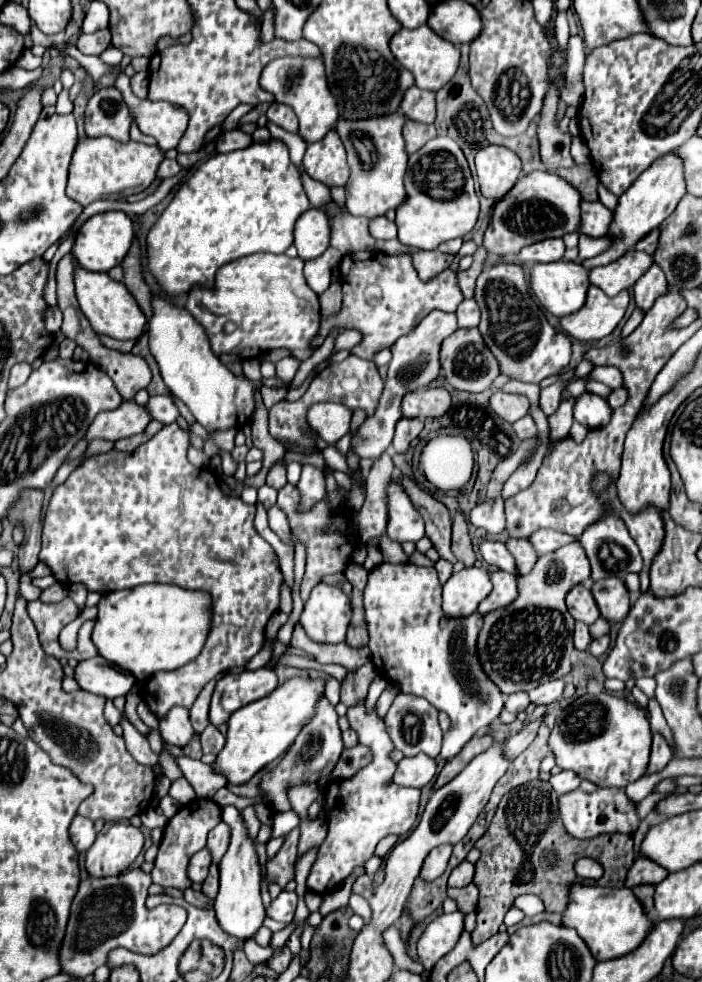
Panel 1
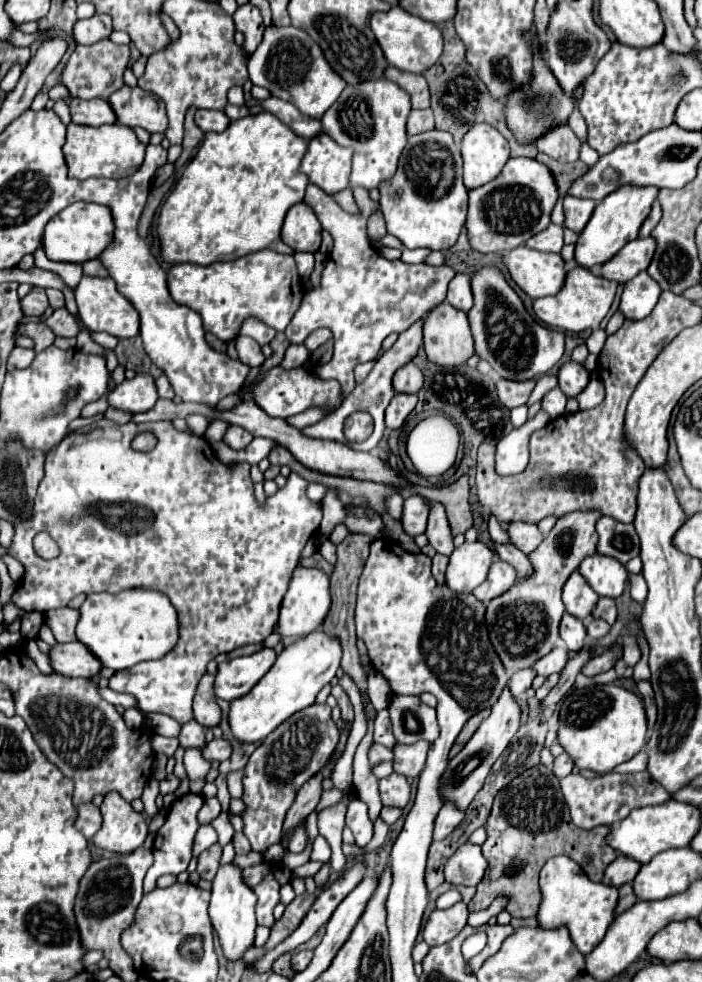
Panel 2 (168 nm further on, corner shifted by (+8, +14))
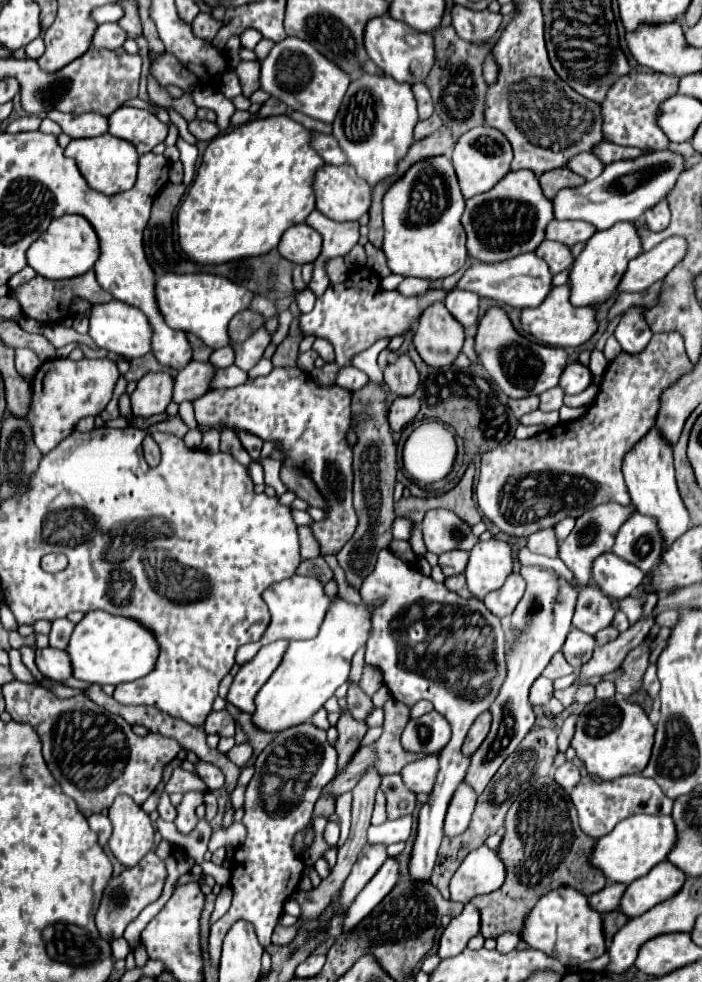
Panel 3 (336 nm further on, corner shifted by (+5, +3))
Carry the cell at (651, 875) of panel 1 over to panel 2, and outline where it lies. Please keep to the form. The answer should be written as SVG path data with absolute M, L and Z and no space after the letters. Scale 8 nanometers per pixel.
M617 856L617 858L607 866L605 876L603 876L601 882L603 882L605 886L615 886L615 888L619 888L619 886L623 886L623 884L627 884L627 882L633 882L633 878L635 878L635 874L639 872L639 868L641 868L639 862L635 862L635 860L631 860L631 858Z

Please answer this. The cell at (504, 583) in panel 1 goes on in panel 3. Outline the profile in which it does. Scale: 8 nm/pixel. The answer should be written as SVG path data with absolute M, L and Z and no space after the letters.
M510 573L508 579L504 581L504 585L496 591L490 591L486 597L484 597L484 605L496 615L496 617L508 617L516 603L520 601L522 593L524 593L524 579L518 575L518 573Z

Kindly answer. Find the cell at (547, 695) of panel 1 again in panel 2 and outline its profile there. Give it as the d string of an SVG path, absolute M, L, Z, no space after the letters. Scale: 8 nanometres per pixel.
M555 646L547 656L539 658L539 660L533 664L533 670L537 670L537 674L549 676L549 674L553 674L553 672L561 672L567 660L569 660L567 648L565 648L565 646Z

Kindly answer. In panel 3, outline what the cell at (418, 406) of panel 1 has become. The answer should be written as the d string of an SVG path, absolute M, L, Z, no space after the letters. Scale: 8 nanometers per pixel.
M400 355L400 357L396 357L394 363L390 363L384 369L384 381L396 397L410 397L418 389L420 375L418 375L414 363L410 361L410 357Z

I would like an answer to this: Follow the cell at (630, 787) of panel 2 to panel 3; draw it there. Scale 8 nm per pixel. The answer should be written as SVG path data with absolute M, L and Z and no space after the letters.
M624 775L618 777L614 781L582 781L578 783L572 793L570 799L578 811L578 821L580 827L586 835L590 835L592 839L600 839L604 835L608 835L618 821L624 821L630 815L636 813L648 813L648 815L670 815L672 813L672 805L674 801L670 797L664 797L662 789L656 785L656 781L642 777L642 775Z

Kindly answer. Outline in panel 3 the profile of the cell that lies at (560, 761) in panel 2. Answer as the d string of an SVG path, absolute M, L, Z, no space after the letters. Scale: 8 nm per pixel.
M564 763L562 767L556 769L554 779L556 779L556 783L560 787L564 787L566 791L572 791L574 785L580 781L580 771L578 771L578 767L574 763Z

